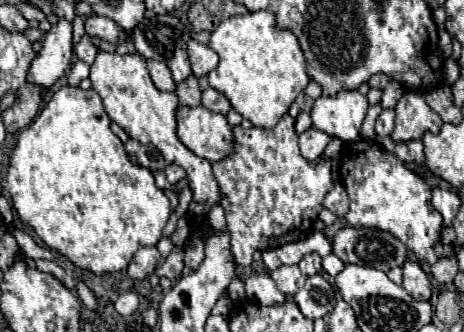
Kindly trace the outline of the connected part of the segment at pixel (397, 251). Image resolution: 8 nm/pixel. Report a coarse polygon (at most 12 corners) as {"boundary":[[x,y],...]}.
{"boundary":[[344,227],[332,253],[380,271],[402,267],[408,247],[394,235]]}

